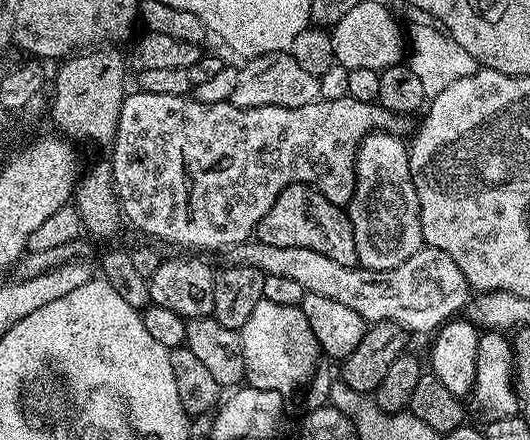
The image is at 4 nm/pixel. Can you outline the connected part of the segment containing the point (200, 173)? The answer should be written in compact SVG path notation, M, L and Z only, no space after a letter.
M136 89L134 93L125 94L124 103L120 107L120 116L116 126L116 136L110 141L112 147L112 182L116 185L116 196L120 198L120 209L125 220L128 219L140 231L153 235L156 239L162 239L166 243L173 243L176 247L197 247L200 251L220 251L231 249L239 243L247 243L253 238L258 221L270 213L278 193L295 183L306 183L313 187L326 201L330 201L335 207L347 208L352 199L352 188L356 185L356 148L361 141L371 135L373 131L399 132L401 120L391 111L380 106L379 103L367 103L366 101L354 101L350 98L340 100L315 99L310 105L298 105L297 107L236 107L231 103L203 103L194 97L182 95L159 95L158 93L146 93Z

